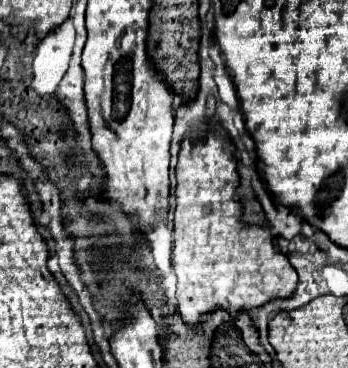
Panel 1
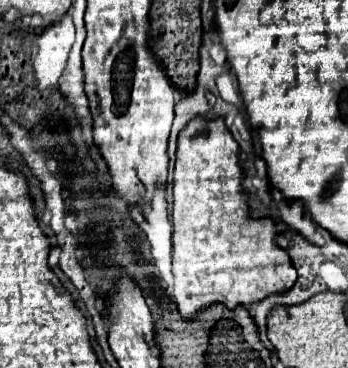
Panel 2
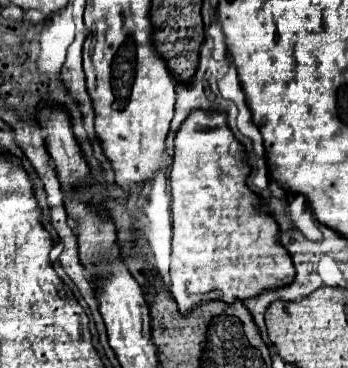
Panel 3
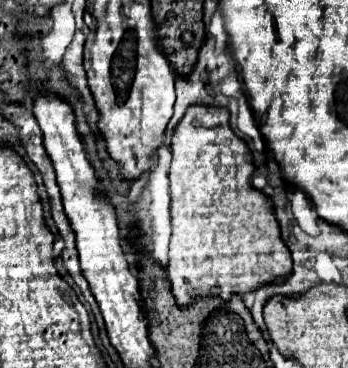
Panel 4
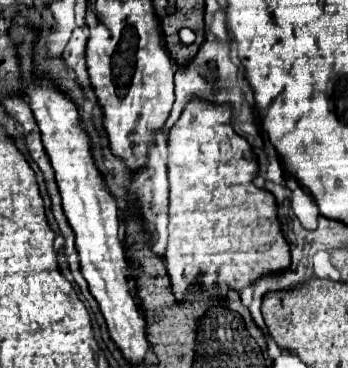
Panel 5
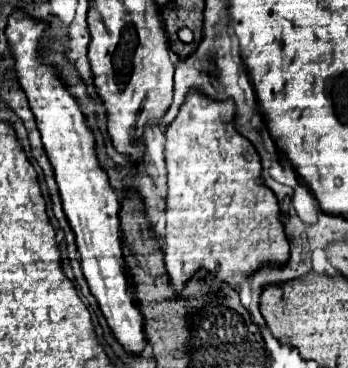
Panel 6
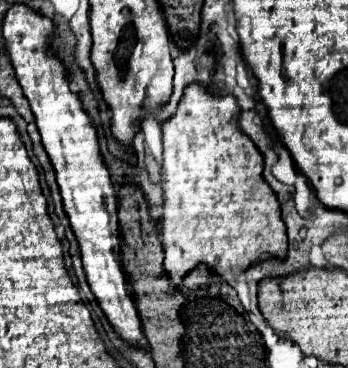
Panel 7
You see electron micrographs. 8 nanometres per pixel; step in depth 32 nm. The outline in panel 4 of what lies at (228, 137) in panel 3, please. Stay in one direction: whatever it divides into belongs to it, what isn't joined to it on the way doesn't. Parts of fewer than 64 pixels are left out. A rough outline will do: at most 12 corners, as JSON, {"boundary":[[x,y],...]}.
{"boundary":[[228,108],[172,132],[178,304],[288,276]]}

